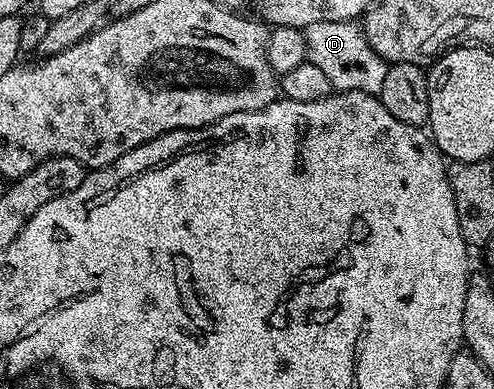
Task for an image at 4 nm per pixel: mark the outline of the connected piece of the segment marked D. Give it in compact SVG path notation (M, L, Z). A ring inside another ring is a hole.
M352 20L343 22L311 22L305 33L305 54L308 63L319 66L327 78L331 78L338 92L372 92L383 90L383 78L387 78L389 65L371 46L365 37L364 27Z

